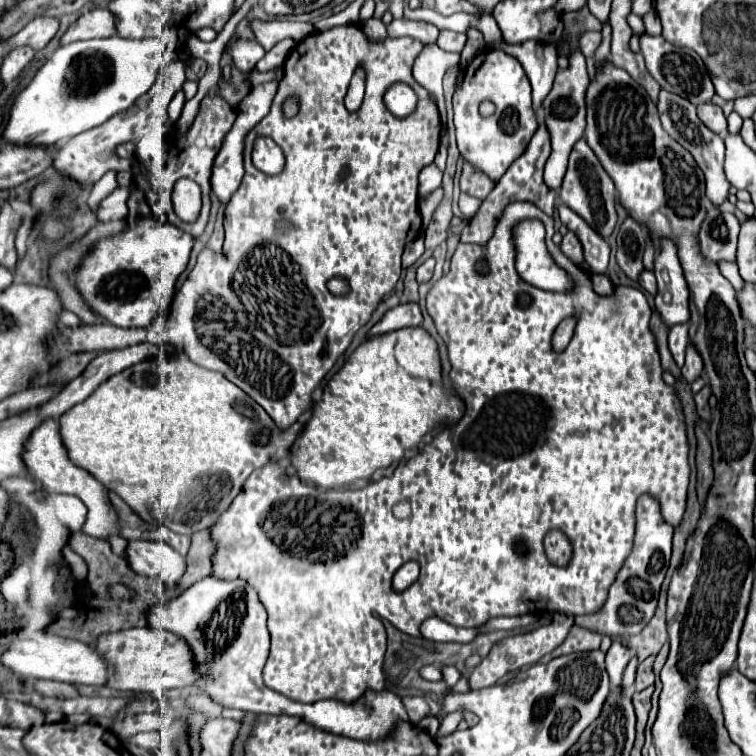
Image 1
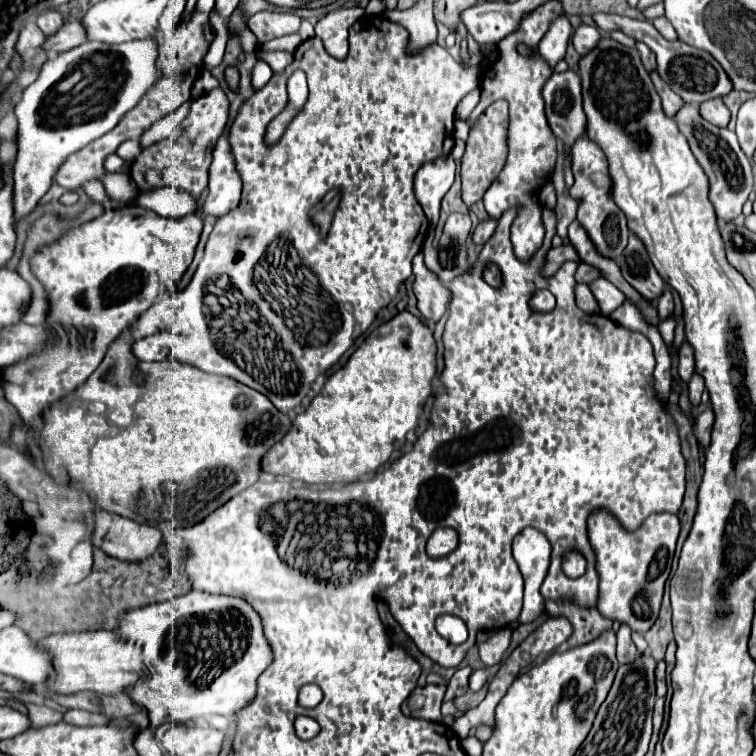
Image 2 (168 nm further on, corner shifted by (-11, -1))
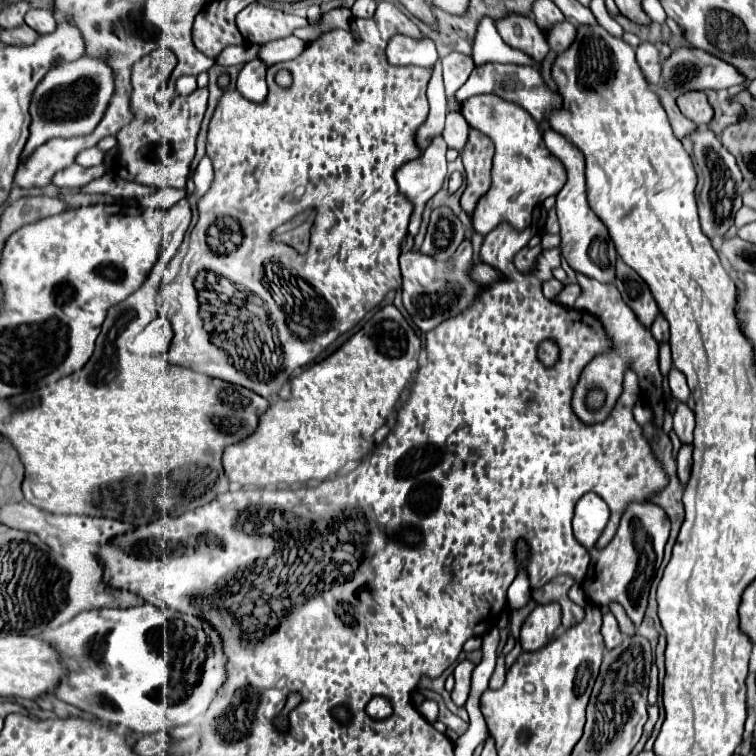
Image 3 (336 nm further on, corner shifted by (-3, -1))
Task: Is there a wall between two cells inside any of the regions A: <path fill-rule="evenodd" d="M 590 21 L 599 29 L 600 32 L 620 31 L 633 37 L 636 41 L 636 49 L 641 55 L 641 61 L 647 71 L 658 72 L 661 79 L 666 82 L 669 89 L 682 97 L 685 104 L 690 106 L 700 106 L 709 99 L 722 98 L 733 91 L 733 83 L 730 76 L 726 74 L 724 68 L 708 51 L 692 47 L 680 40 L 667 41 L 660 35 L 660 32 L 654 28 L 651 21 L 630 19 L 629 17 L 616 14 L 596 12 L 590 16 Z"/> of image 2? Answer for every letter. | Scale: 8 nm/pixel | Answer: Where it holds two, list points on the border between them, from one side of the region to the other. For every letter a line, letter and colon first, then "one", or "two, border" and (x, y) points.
A: two, border (636, 42), (643, 42), (653, 53), (656, 61), (655, 70)

